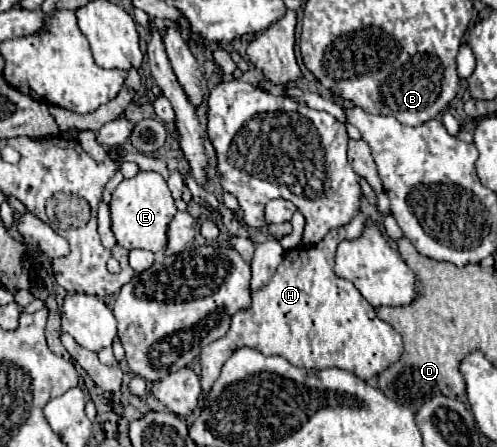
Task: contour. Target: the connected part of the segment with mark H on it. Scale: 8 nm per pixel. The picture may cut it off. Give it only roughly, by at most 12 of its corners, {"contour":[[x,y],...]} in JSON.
{"contour":[[368,215],[284,253],[228,333],[200,351],[204,395],[240,347],[370,381],[398,333],[336,247]]}

